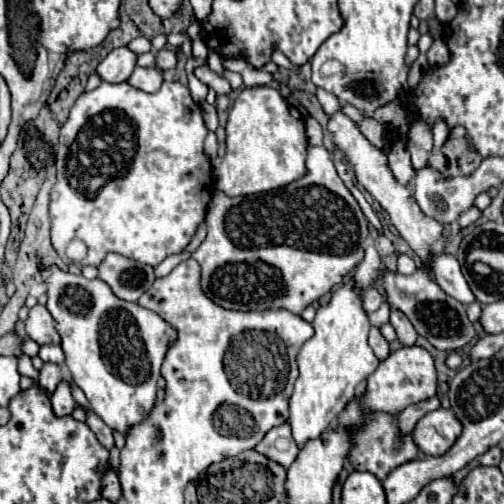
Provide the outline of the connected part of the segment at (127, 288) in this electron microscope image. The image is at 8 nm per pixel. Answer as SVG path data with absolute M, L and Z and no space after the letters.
M107 253L99 265L99 279L105 281L119 299L137 301L153 285L153 267Z

